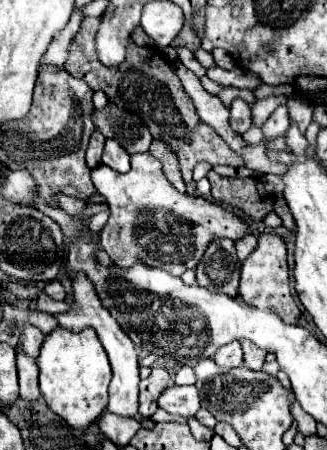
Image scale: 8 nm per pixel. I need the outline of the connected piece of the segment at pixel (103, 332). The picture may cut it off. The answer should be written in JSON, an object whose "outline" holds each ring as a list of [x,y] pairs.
{"outline":[[[77,272],[71,276],[73,280],[73,310],[69,314],[55,314],[55,318],[59,320],[59,326],[71,330],[71,332],[79,332],[85,326],[95,328],[107,356],[113,368],[113,378],[109,384],[109,404],[107,404],[107,412],[125,416],[125,418],[135,418],[139,414],[139,360],[137,360],[137,350],[135,344],[131,342],[131,338],[121,330],[121,326],[117,324],[117,320],[109,314],[109,310],[99,302],[93,284],[87,280],[87,276],[83,272]]]}

